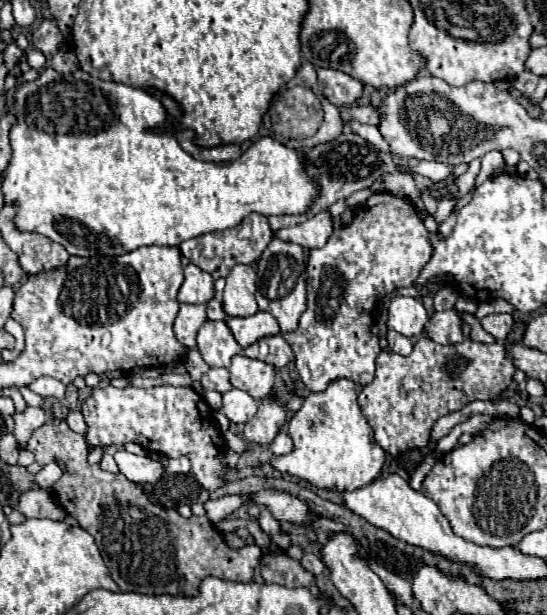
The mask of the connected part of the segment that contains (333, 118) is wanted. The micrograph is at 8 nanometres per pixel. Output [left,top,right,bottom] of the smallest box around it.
[305,97,343,147]

